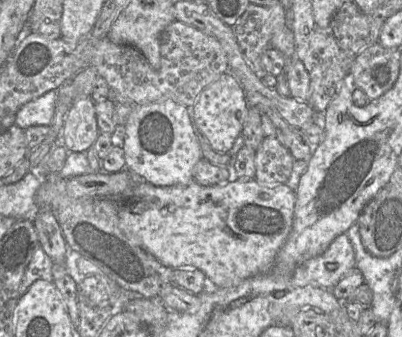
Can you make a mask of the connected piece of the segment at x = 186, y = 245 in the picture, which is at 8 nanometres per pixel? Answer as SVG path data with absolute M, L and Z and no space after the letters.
M232 177L223 184L210 187L201 186L195 180L185 186L174 185L164 187L154 186L149 182L139 182L132 187L130 194L126 194L121 200L113 202L117 203L118 216L120 218L119 227L133 244L142 247L163 265L172 269L198 269L205 274L209 284L219 289L225 289L238 286L246 279L266 274L272 269L279 250L291 232L295 200L295 192L286 184L263 185L255 179L237 179Z

